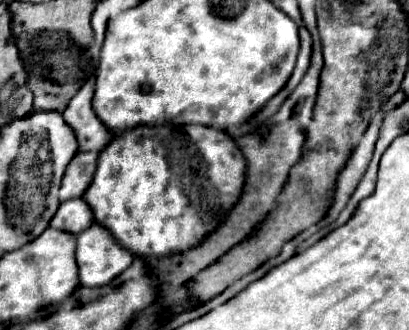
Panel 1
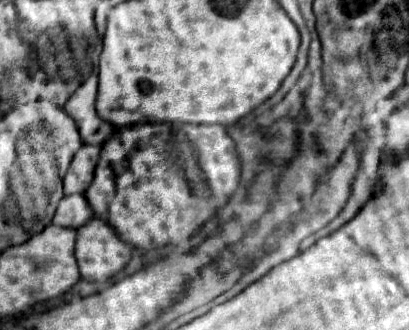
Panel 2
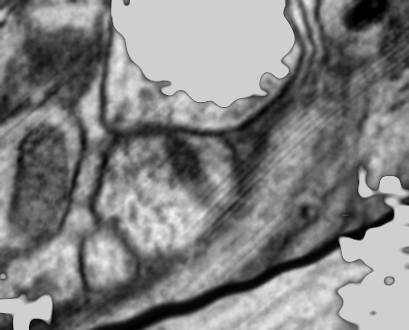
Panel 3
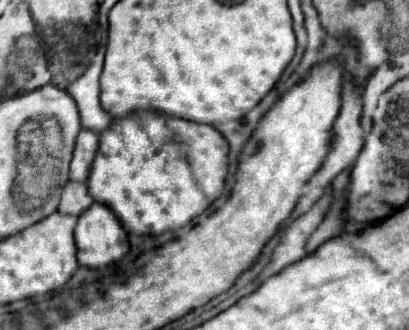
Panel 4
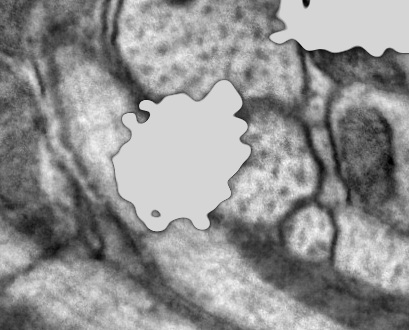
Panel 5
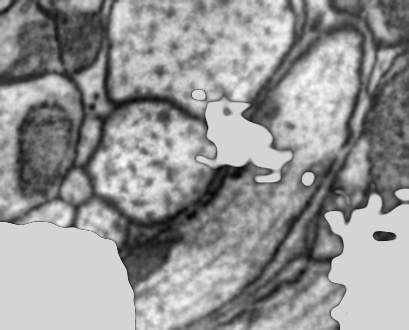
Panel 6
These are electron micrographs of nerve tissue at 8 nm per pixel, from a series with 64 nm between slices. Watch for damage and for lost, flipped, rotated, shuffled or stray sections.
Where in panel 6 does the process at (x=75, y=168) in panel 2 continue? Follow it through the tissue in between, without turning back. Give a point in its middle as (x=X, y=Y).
(x=90, y=133)

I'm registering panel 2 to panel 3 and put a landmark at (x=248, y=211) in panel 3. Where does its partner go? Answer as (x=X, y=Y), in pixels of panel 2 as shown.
(x=243, y=199)

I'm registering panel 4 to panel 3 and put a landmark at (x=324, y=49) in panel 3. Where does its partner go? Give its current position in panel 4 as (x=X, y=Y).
(x=320, y=38)

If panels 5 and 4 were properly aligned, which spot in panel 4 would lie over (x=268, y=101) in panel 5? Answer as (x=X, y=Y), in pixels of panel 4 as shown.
(x=140, y=101)

